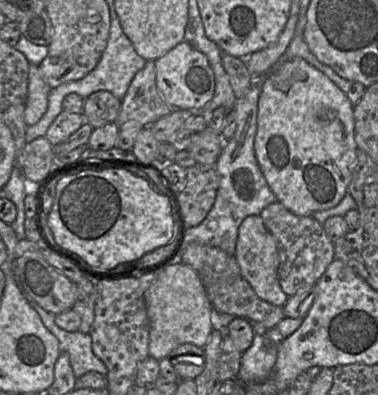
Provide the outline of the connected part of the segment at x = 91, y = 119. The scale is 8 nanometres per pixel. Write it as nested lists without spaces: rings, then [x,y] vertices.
[[[101,90],[84,98],[85,121],[93,128],[115,122],[121,106],[121,99],[111,92]]]

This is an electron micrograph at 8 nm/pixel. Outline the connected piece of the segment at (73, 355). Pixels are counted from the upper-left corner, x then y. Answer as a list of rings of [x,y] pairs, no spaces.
[[[32,299],[30,305],[38,312],[46,328],[57,337],[60,353],[66,352],[76,378],[89,371],[96,371],[106,376],[107,367],[92,351],[92,337],[81,331],[69,332],[55,323],[55,315],[44,310]]]

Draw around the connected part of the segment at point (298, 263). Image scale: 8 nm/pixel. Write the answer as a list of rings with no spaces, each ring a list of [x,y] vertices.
[[[280,202],[266,206],[260,217],[276,242],[279,256],[278,280],[281,289],[289,297],[300,289],[313,287],[334,257],[334,246],[323,226],[312,216],[299,216]]]

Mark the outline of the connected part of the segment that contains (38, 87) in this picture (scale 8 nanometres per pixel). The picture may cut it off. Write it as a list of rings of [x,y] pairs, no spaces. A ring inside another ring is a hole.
[[[29,63],[27,99],[24,120],[27,126],[36,124],[47,110],[51,87],[42,79],[39,65]]]

